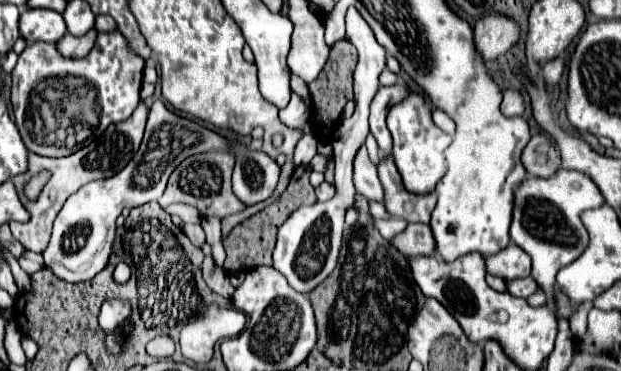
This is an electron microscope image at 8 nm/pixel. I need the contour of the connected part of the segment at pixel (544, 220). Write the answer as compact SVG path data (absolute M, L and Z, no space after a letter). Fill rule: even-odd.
M561 169L551 179L535 179L523 181L515 191L515 209L511 223L511 241L519 245L533 261L535 281L547 295L547 307L557 315L557 305L553 299L555 275L561 267L573 263L583 255L589 245L589 233L581 221L581 213L589 209L599 209L605 205L605 199L595 187L595 181L585 173L575 173Z

